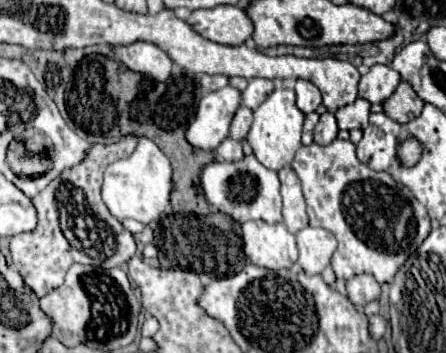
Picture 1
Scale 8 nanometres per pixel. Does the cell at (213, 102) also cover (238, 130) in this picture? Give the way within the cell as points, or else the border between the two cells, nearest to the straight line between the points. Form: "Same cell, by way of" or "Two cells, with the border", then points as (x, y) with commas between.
Two cells, with the border (229, 136), (229, 128), (232, 119), (234, 118), (234, 113), (241, 104)

